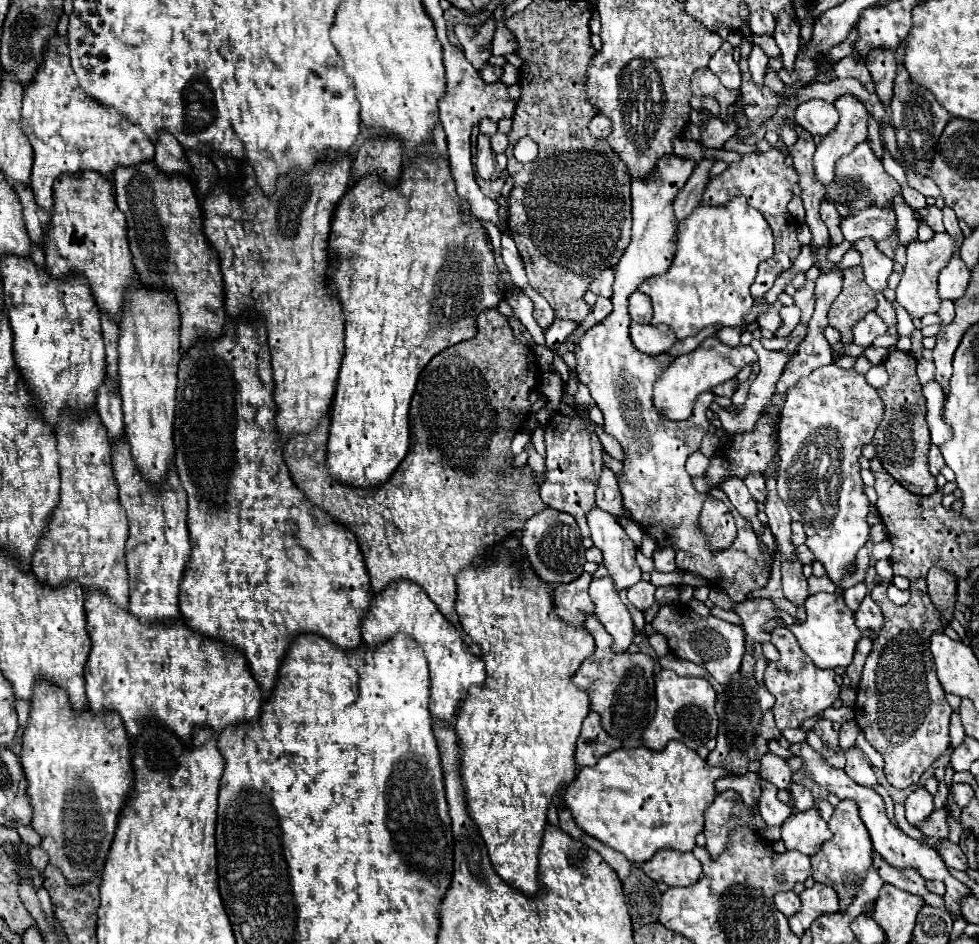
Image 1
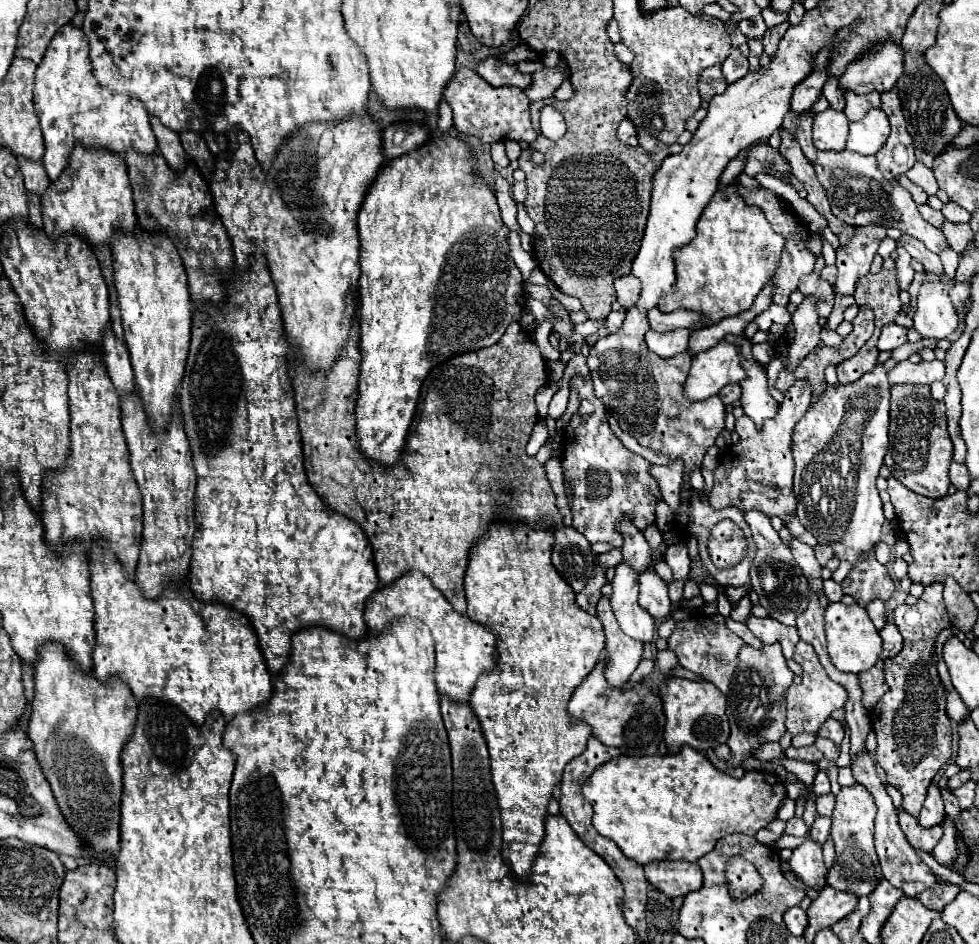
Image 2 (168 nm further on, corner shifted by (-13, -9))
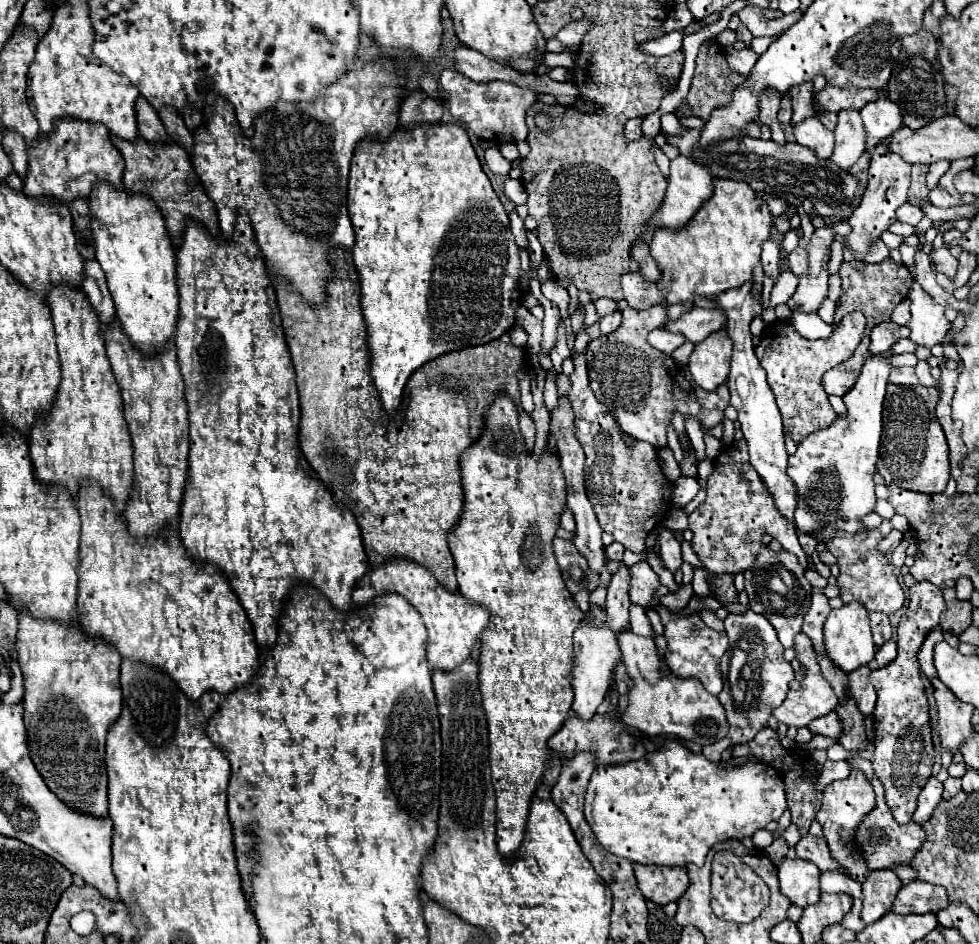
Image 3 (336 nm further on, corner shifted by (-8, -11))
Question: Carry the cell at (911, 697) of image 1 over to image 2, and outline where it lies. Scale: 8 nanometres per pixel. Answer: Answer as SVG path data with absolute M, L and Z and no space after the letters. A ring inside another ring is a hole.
M931 583L915 605L899 605L893 611L895 625L905 643L895 659L885 661L885 683L889 691L869 711L873 731L877 733L875 759L885 771L887 781L901 793L903 809L913 817L919 815L927 787L937 771L951 757L951 727L945 711L945 689L937 673L935 639L949 627L943 605L943 585Z

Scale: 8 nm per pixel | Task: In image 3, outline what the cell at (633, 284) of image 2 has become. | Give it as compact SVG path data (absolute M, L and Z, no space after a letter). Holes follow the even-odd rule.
M640 273L622 275L622 291L626 303L634 309L648 309L650 305L666 301L666 289L658 291L656 285L646 287Z

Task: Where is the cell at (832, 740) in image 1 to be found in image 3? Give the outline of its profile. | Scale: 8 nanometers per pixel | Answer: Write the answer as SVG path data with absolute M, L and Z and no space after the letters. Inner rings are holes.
M832 711L824 717L818 717L814 719L810 725L808 725L810 733L812 735L828 735L828 737L840 737L842 735L842 727L840 727L840 721L838 721L838 715Z

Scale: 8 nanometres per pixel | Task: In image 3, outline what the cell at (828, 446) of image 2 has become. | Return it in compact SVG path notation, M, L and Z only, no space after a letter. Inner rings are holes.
M872 355L864 367L860 377L856 379L854 387L842 397L846 405L846 415L838 415L834 425L828 425L826 429L818 429L818 433L810 433L810 437L804 437L798 443L798 449L794 455L790 455L788 461L788 475L792 477L796 489L798 489L798 509L794 513L796 527L804 535L812 535L818 541L832 541L838 531L866 531L862 519L874 511L876 495L874 495L874 473L876 473L876 461L878 461L878 449L880 449L880 433L882 433L882 401L888 385L888 373L890 373L890 361L886 361L882 355Z

